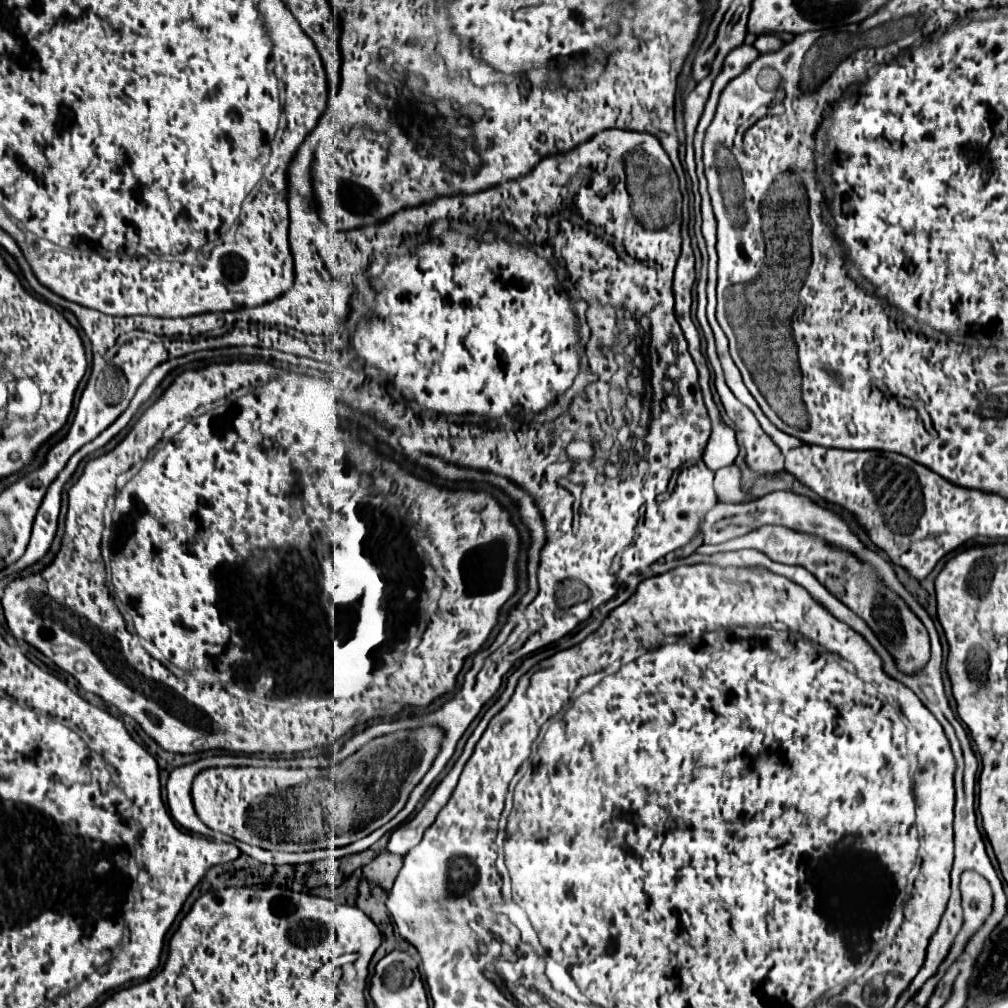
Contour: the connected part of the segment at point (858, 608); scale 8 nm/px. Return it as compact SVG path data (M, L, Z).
M765 526L745 534L743 538L735 538L717 546L703 544L697 548L697 554L717 554L717 552L729 552L729 550L741 550L741 548L759 550L781 564L797 564L807 568L835 598L839 598L849 610L853 610L857 616L861 616L861 620L867 622L867 626L875 632L881 644L891 652L901 672L919 672L929 662L931 648L929 648L929 634L925 626L917 620L917 616L907 608L907 604L895 592L879 584L873 572L851 554L837 552L819 538L799 534L783 526Z

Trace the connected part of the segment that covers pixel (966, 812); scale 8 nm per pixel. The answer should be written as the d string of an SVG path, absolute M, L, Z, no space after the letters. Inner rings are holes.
M963 754L963 770L959 770L956 767L954 774L954 788L955 788L955 806L954 806L954 860L952 870L950 874L951 882L959 882L963 870L975 870L979 872L981 876L985 876L991 884L991 888L1003 888L1001 886L1001 880L995 872L995 868L991 866L991 860L985 852L985 844L983 844L983 838L981 838L981 832L977 828L977 820L975 820L975 794L974 787L976 781L976 772L978 769L978 761L973 762L973 758L967 760L967 756ZM961 778L961 780L959 780Z

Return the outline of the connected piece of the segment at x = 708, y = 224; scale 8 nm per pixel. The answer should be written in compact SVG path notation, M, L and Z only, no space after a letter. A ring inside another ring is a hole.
M699 168L699 192L701 192L701 214L703 214L703 238L705 238L707 248L715 248L716 251L716 233L717 233L717 222L715 216L713 216L713 210L711 210L711 202L709 202L709 194L707 194L707 182L705 182L705 176Z

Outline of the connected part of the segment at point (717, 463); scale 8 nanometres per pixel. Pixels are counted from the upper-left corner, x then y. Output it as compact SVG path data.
M703 394L703 398L705 398L705 406L709 410L709 418L711 418L711 436L705 446L703 462L707 464L709 470L717 472L719 468L733 464L733 460L739 454L739 448L735 442L735 432L723 424L711 394Z

